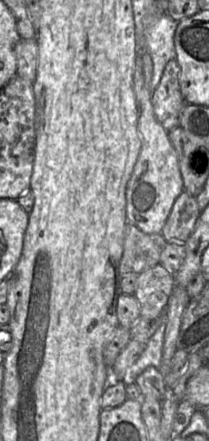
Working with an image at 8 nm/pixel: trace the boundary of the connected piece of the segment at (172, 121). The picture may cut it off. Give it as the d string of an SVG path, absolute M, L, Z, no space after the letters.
M169 61L160 83L151 94L155 116L167 131L179 127L180 114L186 104L180 90L179 74L177 61Z

